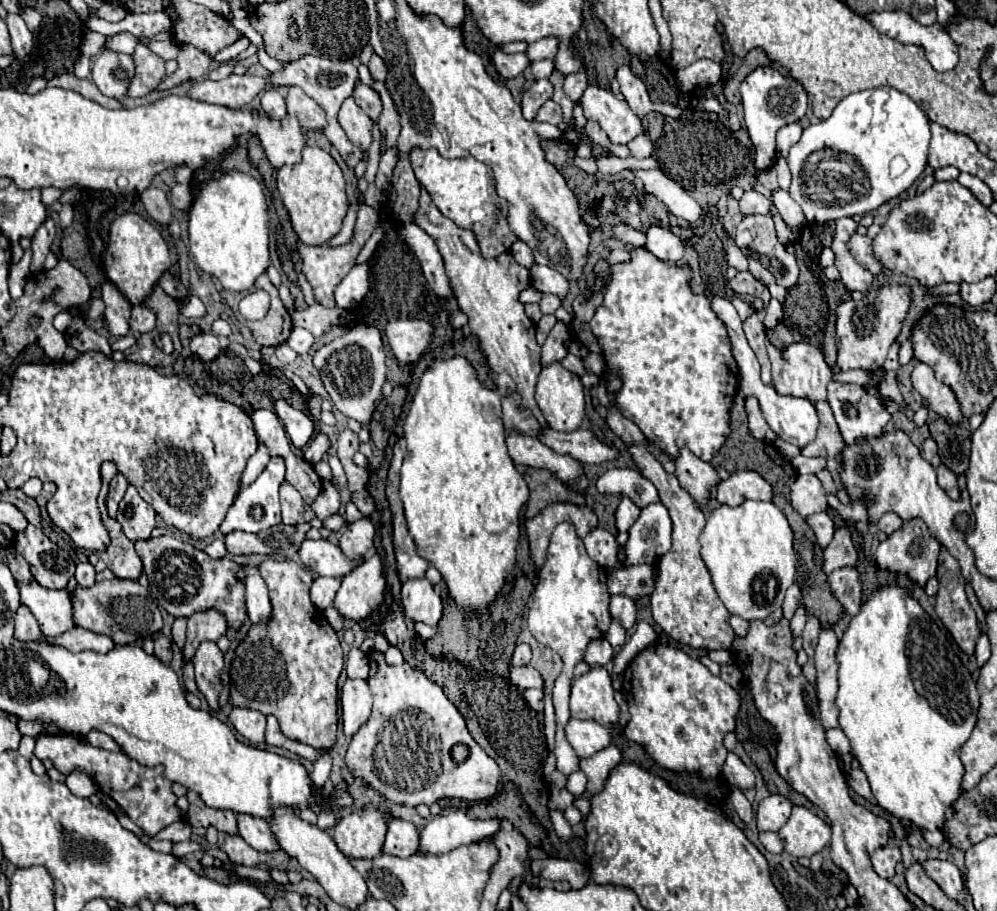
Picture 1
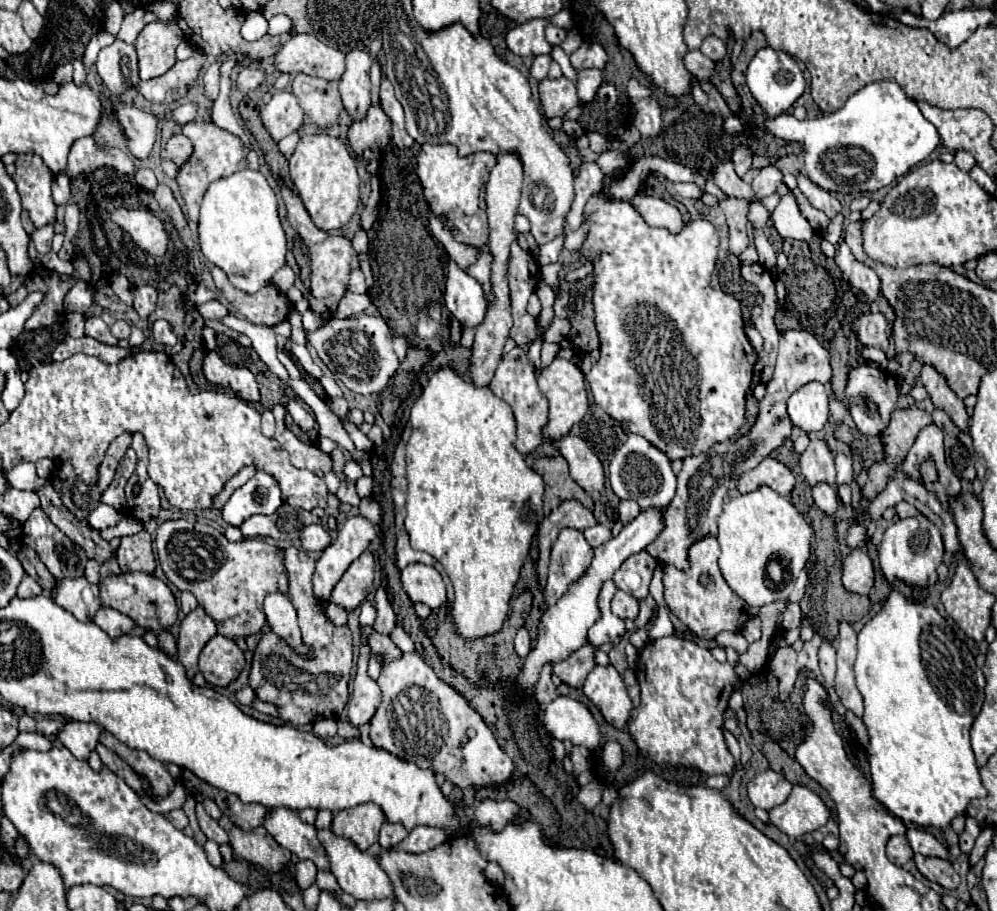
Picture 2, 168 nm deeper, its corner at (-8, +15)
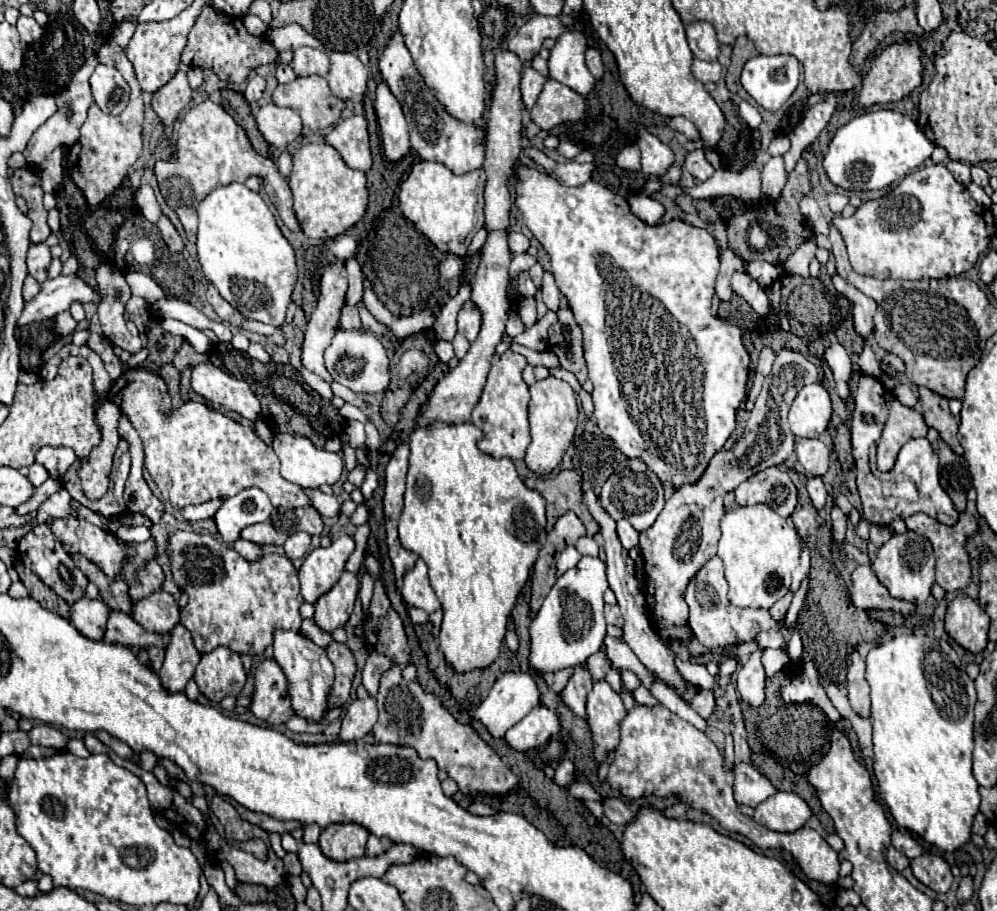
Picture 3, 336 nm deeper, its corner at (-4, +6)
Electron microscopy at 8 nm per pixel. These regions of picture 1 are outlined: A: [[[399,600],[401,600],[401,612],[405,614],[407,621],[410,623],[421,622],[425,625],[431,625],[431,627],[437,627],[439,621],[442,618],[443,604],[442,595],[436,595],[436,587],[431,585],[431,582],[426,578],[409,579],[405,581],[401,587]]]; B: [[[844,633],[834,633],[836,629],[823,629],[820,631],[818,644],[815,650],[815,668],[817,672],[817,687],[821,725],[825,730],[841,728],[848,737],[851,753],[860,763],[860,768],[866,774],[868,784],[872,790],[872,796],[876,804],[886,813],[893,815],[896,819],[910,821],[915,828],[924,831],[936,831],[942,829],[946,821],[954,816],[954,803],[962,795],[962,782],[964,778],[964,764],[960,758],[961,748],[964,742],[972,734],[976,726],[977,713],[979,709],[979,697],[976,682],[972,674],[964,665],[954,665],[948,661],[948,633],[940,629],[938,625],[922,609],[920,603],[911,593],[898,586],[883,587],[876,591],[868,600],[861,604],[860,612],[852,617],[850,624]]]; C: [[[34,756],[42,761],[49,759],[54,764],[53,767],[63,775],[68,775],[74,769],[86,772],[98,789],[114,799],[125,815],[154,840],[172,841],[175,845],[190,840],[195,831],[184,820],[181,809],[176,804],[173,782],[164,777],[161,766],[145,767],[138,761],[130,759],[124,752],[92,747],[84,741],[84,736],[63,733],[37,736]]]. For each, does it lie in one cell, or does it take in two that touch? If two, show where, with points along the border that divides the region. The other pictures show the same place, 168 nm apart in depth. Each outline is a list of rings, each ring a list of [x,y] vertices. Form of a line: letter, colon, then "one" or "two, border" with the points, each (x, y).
A: one
B: two, border (840, 635), (836, 650), (838, 687), (835, 698), (839, 727)
C: two, border (183, 819), (175, 820), (151, 836)

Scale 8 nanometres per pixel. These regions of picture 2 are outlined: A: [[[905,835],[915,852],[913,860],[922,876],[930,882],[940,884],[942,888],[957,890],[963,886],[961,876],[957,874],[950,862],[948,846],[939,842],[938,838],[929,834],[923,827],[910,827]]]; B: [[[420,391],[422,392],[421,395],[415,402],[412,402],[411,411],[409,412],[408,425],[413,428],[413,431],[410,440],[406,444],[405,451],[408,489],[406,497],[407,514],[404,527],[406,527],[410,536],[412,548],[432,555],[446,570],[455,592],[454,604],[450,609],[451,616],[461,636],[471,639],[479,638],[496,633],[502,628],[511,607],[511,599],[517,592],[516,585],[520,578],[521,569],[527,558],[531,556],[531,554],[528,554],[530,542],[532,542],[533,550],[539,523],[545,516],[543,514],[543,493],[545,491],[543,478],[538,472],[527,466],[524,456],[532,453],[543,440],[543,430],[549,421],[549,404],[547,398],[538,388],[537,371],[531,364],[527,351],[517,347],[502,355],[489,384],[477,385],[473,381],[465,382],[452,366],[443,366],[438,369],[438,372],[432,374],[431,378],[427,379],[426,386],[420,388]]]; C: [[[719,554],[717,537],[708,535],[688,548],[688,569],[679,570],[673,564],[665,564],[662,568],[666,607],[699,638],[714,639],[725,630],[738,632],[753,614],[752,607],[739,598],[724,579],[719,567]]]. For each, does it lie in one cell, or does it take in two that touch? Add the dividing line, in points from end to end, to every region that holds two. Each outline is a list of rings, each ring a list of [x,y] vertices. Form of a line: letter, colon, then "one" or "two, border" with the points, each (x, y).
A: two, border (915, 854), (922, 853), (928, 856), (941, 857), (949, 861)
B: two, border (489, 383), (491, 391), (501, 397), (513, 412), (516, 434), (512, 444), (524, 455)
C: one

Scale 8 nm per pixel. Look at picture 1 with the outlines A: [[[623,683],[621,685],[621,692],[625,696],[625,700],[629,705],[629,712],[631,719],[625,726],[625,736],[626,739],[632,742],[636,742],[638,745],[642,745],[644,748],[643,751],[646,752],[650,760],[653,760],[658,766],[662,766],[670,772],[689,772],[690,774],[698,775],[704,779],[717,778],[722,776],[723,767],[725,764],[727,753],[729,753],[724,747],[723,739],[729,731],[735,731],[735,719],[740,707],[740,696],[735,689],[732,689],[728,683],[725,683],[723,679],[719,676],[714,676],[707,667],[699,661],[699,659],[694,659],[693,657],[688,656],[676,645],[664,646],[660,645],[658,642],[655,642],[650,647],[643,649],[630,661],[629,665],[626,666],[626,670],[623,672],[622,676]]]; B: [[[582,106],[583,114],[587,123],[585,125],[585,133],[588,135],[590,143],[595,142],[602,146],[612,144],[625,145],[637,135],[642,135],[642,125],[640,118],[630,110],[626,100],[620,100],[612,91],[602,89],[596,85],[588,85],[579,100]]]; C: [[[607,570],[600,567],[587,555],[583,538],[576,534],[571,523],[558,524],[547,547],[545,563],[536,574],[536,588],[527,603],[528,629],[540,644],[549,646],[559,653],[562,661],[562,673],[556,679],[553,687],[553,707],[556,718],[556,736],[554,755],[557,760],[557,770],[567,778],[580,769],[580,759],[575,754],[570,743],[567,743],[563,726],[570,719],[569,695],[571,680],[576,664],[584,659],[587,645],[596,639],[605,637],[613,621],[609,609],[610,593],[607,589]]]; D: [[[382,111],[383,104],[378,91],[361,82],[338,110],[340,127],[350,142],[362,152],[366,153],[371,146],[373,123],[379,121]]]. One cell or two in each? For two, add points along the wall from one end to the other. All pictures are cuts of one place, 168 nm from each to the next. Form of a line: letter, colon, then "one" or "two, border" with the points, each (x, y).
A: one
B: two, border (587, 120), (594, 120), (610, 141)
C: one
D: two, border (353, 94), (355, 103), (373, 122)

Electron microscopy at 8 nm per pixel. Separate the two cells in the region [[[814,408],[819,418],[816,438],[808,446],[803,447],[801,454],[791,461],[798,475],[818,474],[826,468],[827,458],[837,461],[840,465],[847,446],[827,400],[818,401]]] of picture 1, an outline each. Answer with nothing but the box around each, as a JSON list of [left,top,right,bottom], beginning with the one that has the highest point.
[[801,400,847,465],[791,455,827,474]]

